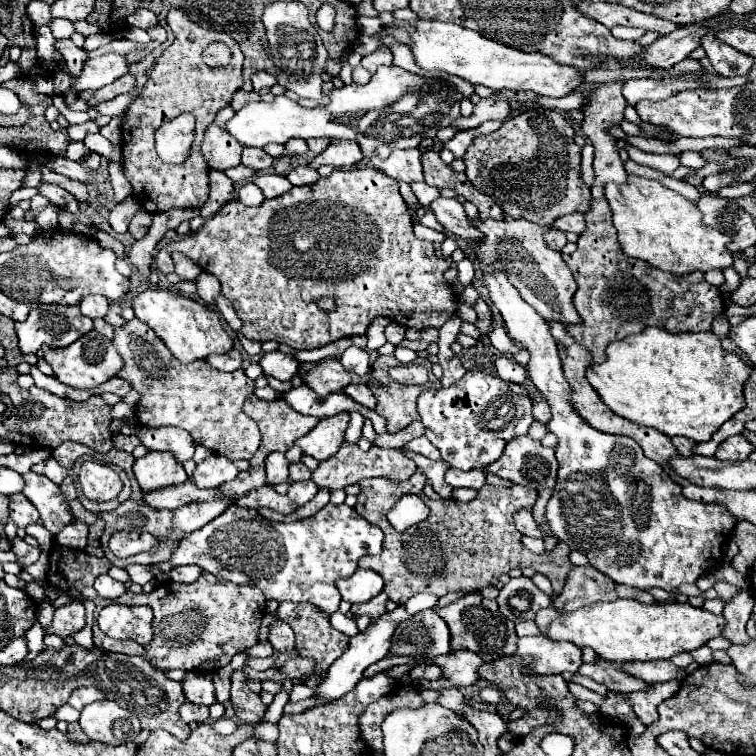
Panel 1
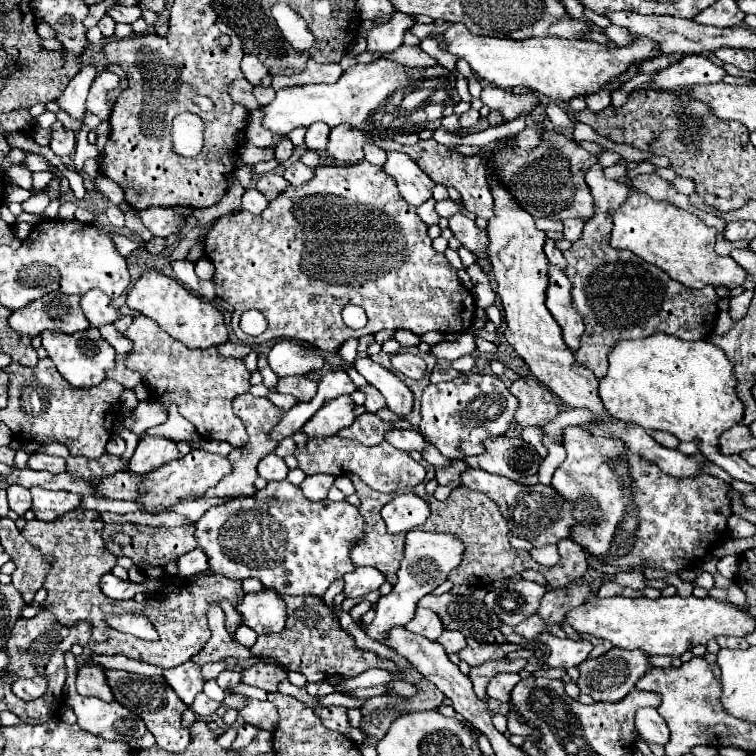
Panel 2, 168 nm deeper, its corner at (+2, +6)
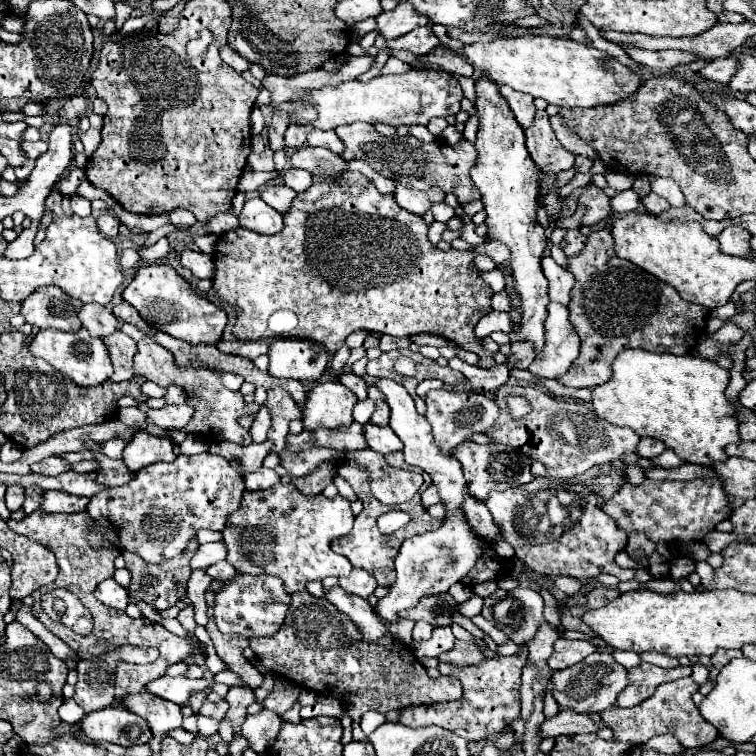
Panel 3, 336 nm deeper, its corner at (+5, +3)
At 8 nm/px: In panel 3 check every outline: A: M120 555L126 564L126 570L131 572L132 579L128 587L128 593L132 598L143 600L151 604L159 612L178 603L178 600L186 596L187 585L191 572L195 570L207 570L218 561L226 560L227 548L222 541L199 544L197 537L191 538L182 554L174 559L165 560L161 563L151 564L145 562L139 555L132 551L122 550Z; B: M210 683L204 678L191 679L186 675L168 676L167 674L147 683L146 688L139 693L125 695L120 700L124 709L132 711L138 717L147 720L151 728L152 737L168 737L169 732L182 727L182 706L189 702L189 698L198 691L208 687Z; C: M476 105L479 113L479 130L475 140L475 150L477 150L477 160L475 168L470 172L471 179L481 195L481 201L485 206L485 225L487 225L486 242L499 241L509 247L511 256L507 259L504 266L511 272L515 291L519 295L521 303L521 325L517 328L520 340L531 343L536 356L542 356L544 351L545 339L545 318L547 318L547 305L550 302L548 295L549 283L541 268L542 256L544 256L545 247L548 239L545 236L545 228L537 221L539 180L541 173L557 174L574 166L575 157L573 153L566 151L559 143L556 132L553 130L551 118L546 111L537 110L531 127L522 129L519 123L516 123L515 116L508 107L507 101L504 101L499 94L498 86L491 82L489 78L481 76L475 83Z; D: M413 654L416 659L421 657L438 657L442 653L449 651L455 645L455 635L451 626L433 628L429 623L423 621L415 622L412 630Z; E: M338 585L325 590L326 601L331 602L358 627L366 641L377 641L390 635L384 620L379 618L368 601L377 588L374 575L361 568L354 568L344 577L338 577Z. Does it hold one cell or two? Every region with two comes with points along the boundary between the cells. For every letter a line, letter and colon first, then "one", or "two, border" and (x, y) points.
A: two, border (200, 546), (189, 559), (191, 571)
B: two, border (145, 690), (163, 698), (181, 706)
C: two, border (524, 130), (525, 146), (528, 154), (542, 172)
D: two, border (434, 628), (428, 638), (413, 642)
E: two, border (339, 586), (348, 592), (367, 599)

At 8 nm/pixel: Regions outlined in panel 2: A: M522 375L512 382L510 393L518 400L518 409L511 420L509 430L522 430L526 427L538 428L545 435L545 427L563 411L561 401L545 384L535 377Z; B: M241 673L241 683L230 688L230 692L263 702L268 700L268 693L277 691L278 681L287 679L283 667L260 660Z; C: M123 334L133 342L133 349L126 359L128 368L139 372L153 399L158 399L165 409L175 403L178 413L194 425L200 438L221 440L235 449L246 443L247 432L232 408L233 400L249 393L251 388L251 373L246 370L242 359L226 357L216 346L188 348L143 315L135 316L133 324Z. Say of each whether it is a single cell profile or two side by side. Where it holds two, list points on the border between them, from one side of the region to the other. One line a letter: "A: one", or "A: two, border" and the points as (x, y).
A: one
B: two, border (241, 683), (254, 685), (268, 692)
C: one

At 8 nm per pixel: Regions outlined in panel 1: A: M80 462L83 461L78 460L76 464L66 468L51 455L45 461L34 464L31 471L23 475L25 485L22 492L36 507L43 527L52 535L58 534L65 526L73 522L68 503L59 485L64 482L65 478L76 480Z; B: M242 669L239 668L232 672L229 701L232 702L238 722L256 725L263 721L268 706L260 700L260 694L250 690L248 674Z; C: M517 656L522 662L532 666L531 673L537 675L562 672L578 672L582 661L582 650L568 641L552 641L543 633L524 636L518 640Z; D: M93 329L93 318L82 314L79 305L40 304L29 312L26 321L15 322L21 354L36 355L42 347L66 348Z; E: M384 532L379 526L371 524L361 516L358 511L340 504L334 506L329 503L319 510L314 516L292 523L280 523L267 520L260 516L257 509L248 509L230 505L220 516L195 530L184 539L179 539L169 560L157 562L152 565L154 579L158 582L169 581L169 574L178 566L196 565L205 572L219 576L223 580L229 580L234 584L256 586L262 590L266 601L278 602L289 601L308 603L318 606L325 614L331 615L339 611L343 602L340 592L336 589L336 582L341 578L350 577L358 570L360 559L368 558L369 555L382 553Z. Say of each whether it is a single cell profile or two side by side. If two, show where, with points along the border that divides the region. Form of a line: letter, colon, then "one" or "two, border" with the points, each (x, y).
A: two, border (31, 471), (48, 477), (58, 485)
B: one
C: one
D: one
E: one

